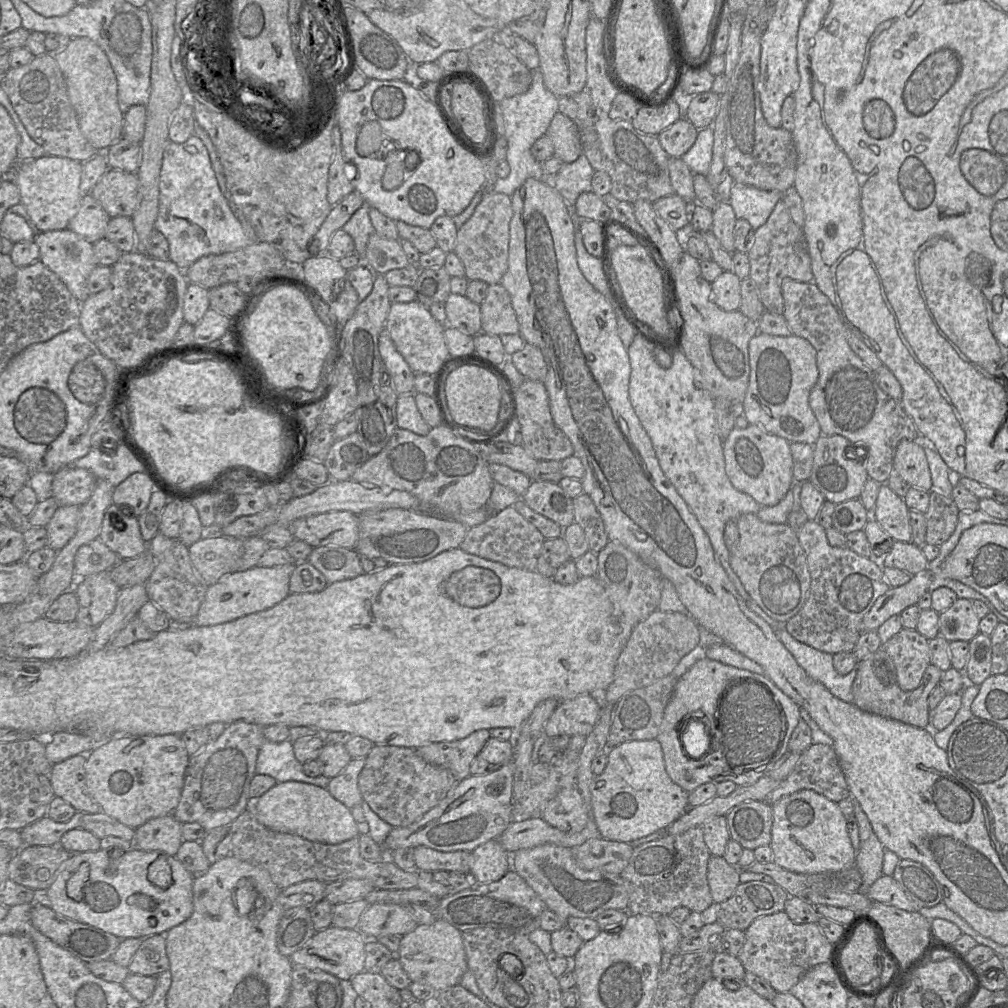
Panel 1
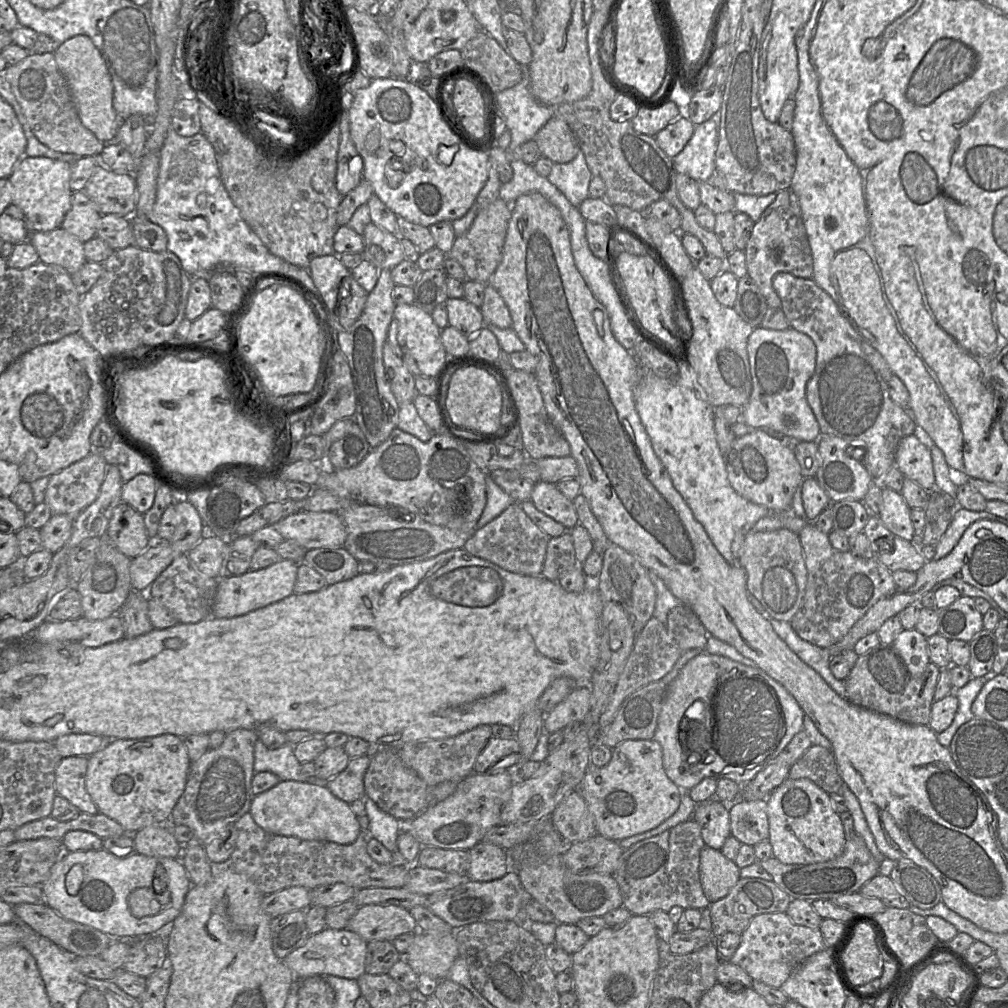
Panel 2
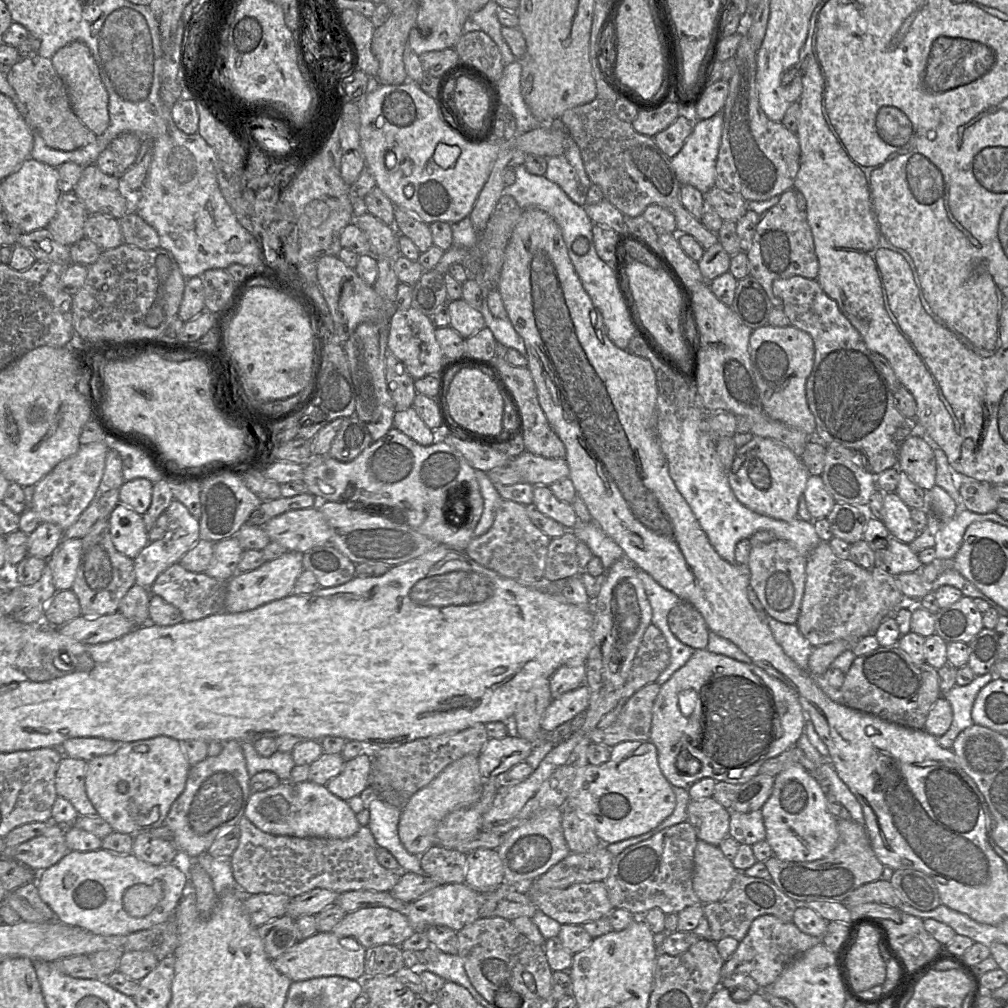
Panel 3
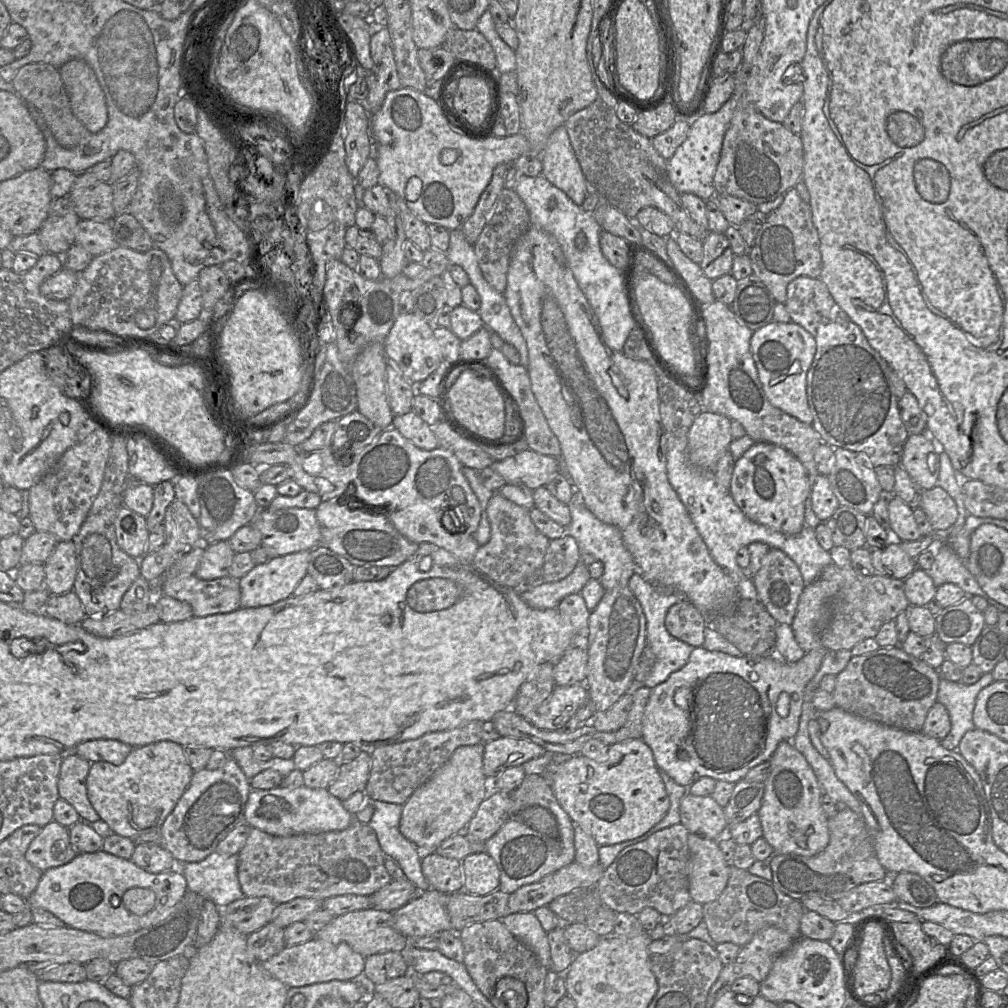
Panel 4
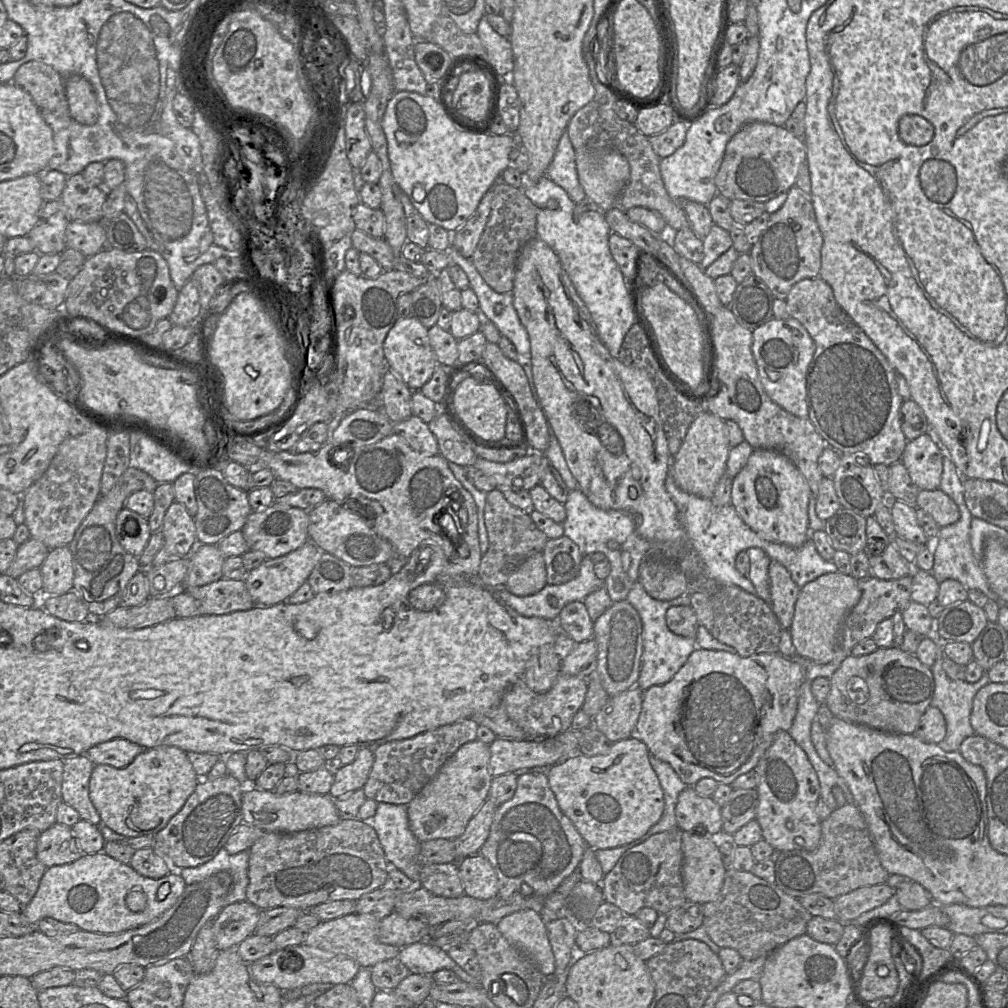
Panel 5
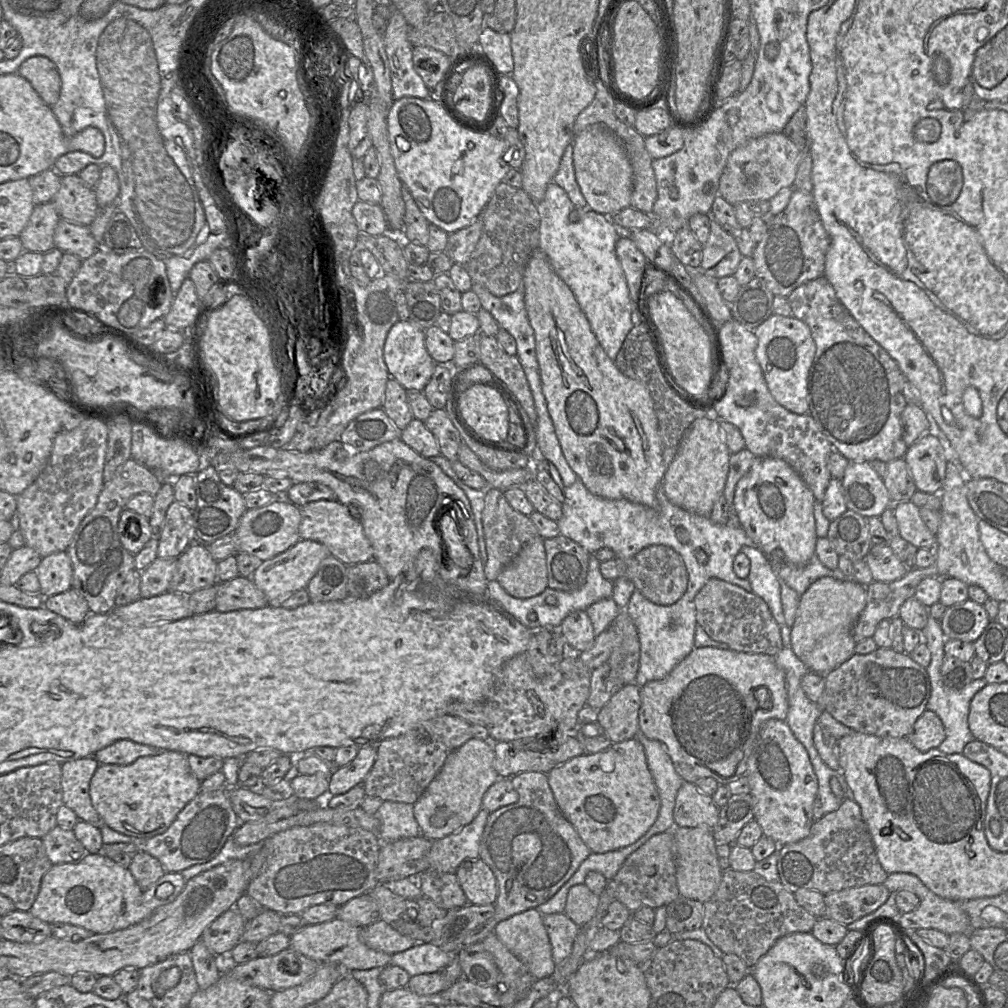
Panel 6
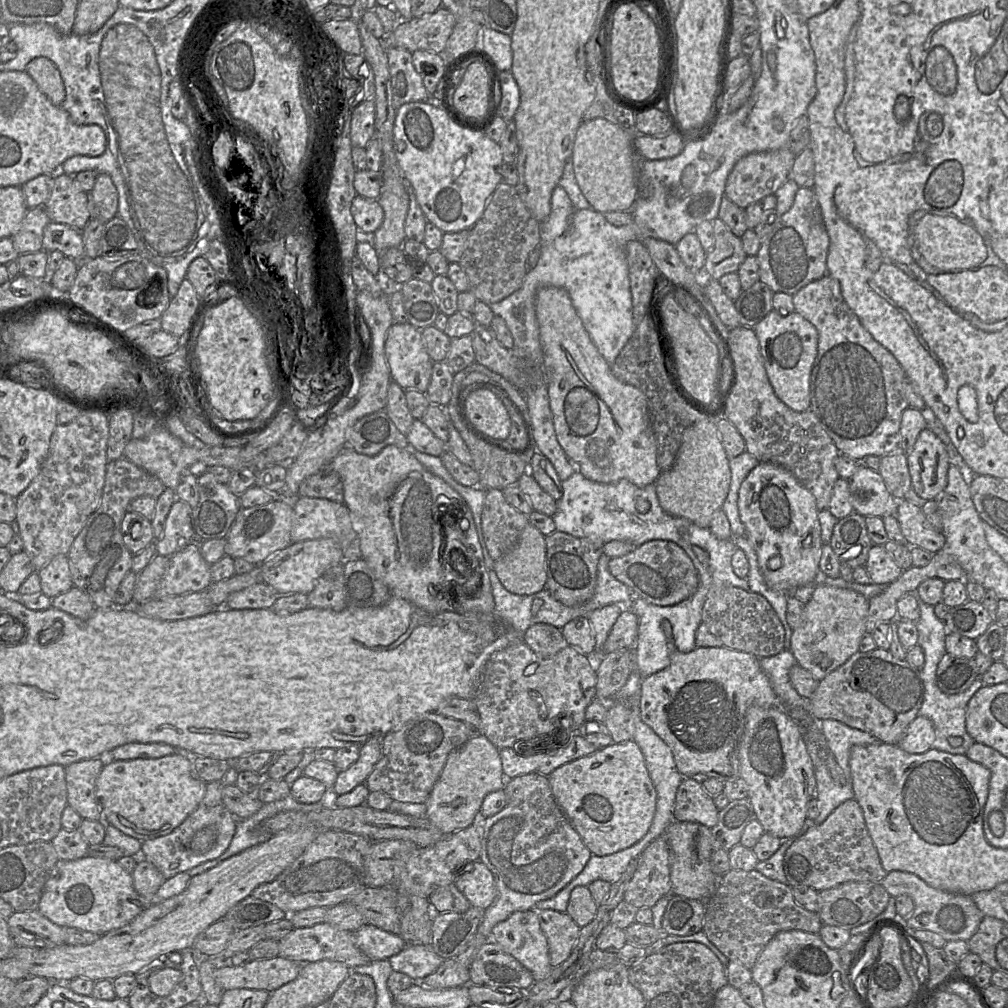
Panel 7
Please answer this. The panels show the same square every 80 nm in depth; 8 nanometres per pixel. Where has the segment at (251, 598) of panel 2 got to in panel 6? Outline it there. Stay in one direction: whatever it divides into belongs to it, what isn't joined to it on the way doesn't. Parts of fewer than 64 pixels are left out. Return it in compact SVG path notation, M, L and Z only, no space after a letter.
M300 539L288 550L275 557L262 561L254 571L251 579L268 599L270 604L278 604L296 591L307 588L309 581L317 573L321 562L331 553L327 546L317 541Z

